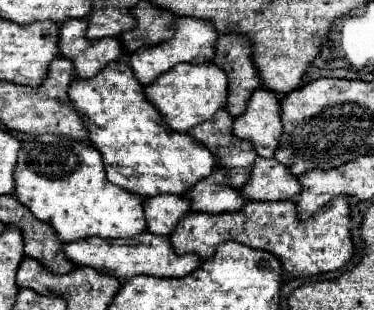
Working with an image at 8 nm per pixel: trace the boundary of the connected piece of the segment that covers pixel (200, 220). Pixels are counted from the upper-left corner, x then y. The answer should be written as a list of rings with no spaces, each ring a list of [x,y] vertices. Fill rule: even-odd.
[[[345,196],[333,198],[311,218],[299,220],[297,206],[291,200],[285,202],[247,202],[237,212],[225,214],[195,214],[189,212],[175,226],[169,236],[171,246],[177,254],[193,252],[201,260],[215,254],[215,248],[227,240],[235,240],[249,248],[259,248],[275,254],[281,262],[283,272],[293,278],[315,276],[323,272],[333,272],[345,266],[353,254],[353,242],[349,234],[349,200]]]

